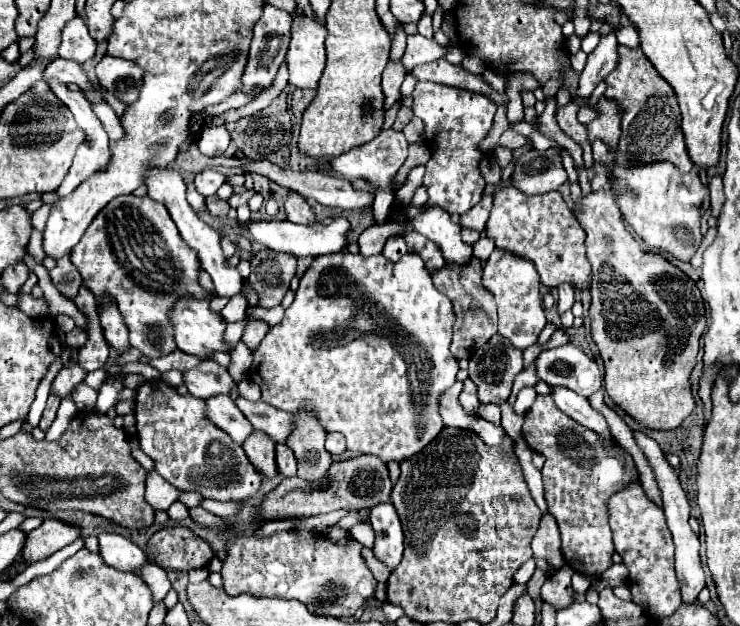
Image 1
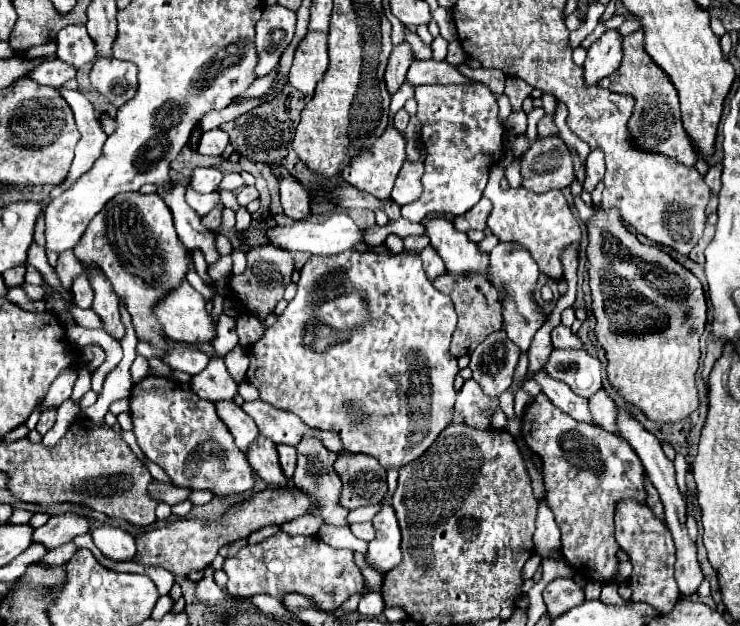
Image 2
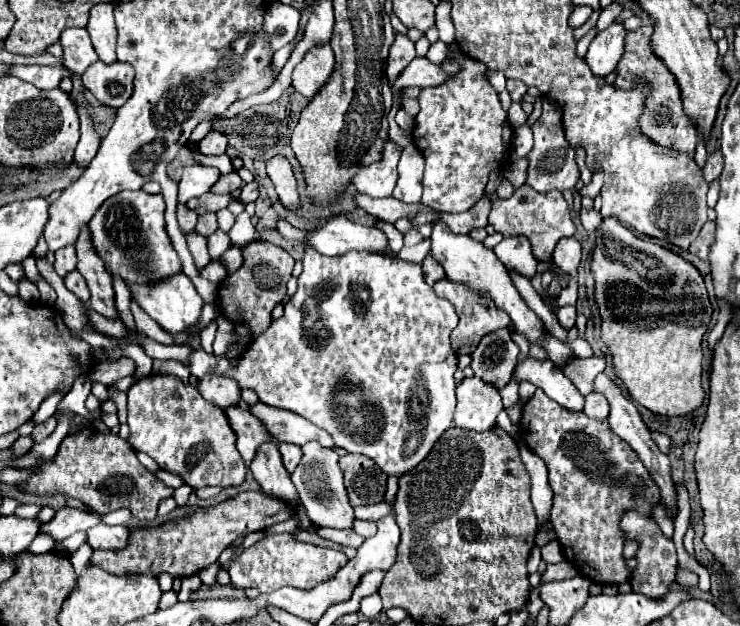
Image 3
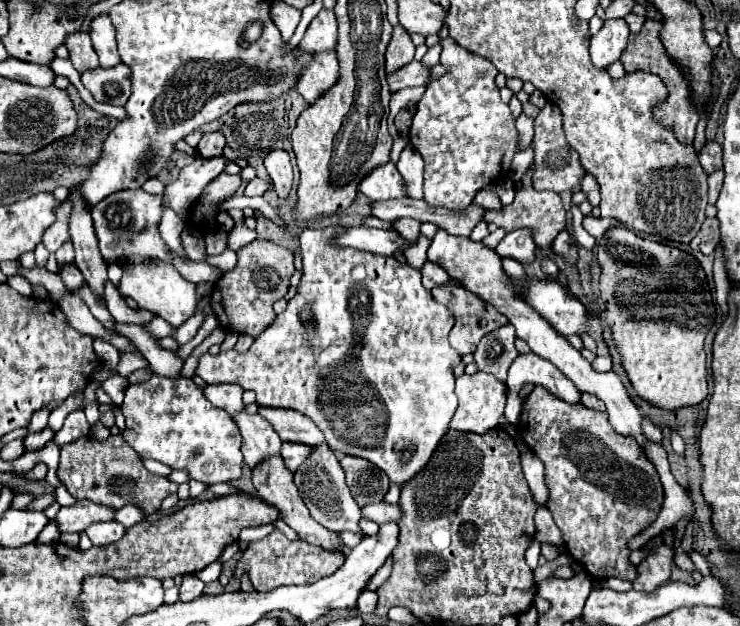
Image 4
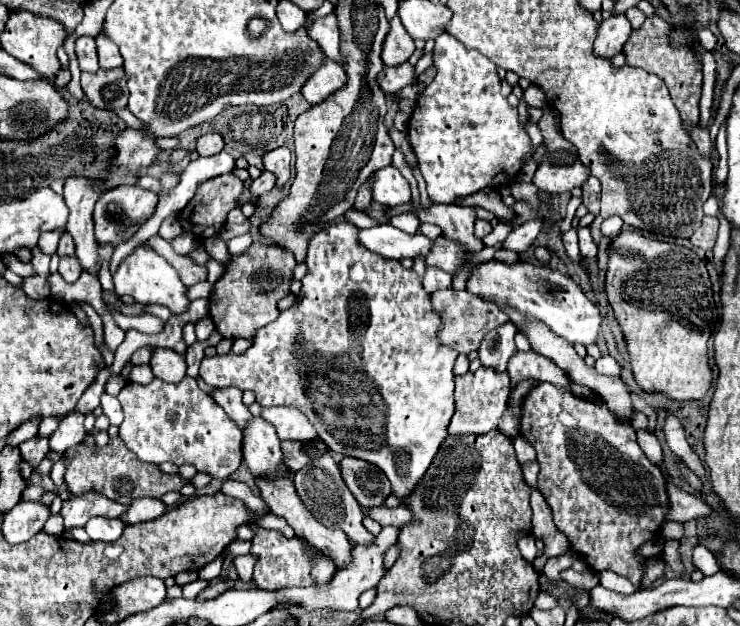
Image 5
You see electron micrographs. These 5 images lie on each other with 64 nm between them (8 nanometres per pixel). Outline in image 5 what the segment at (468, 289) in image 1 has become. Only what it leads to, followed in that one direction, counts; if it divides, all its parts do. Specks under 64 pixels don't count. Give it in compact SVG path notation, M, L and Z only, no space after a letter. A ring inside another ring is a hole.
M454 288L436 290L432 294L432 304L444 324L444 328L440 330L440 340L446 346L458 350L460 354L470 354L472 350L478 350L482 338L490 330L502 326L508 320L508 316L502 310L498 310L498 306L492 306L492 302L484 302L482 298L476 298L476 294L468 294L468 290L454 290Z

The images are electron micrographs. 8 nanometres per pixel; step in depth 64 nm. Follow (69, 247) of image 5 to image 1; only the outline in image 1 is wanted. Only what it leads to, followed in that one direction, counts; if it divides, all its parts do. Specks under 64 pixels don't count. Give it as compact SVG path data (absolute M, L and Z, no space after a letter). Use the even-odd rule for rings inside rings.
M68 256L60 258L58 264L56 264L56 268L52 268L48 274L50 274L52 284L58 288L58 292L62 296L66 296L70 300L76 298L76 294L78 294L78 290L82 286L82 278L76 272L76 266L72 266L72 262L70 262Z

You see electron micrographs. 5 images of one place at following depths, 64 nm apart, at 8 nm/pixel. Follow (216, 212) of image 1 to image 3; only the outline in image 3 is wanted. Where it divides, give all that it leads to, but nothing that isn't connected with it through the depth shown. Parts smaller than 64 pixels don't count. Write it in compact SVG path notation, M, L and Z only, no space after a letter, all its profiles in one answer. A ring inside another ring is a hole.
M206 213L202 216L199 216L196 231L208 238L208 236L212 235L216 230L218 230L218 222L216 213Z

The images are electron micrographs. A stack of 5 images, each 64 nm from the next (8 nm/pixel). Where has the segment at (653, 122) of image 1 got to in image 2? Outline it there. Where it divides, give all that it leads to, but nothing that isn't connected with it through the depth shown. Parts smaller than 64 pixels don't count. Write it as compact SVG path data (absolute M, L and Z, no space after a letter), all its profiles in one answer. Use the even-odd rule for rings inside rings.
M638 30L636 34L630 34L622 42L622 64L620 68L610 76L610 90L616 94L628 94L634 98L634 110L632 118L628 120L628 138L634 142L638 150L664 154L670 158L676 158L684 166L696 164L696 150L682 126L680 106L678 106L678 92L672 86L670 78L652 62L652 58L646 54L644 46L644 32ZM592 150L590 156L586 158L586 180L584 180L584 190L592 192L596 188L596 184L602 180L606 170L604 164L604 152L602 150Z

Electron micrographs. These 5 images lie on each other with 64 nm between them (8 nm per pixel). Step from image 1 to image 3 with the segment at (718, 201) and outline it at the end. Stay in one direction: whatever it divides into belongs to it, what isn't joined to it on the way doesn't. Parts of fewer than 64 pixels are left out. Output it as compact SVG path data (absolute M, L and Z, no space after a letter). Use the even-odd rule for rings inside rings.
M716 150L714 154L708 156L708 162L704 166L704 180L710 184L720 176L720 172L722 172L722 154L720 150Z

